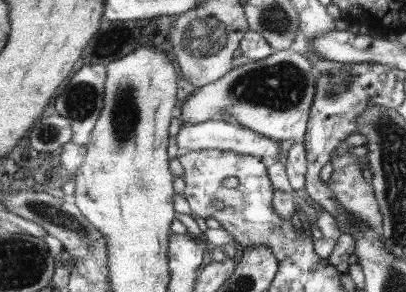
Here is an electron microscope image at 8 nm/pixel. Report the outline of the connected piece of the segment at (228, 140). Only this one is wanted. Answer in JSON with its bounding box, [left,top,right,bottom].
[176,118,280,161]

